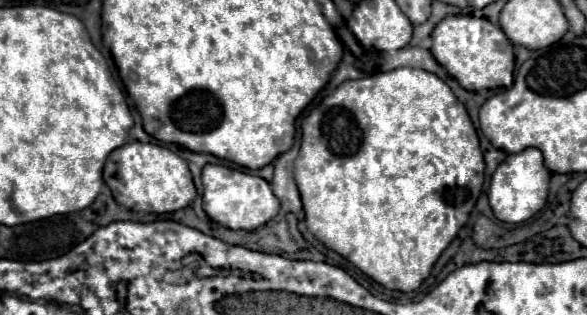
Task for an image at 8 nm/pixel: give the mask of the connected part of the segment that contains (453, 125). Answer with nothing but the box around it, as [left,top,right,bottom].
[295,67,485,291]

